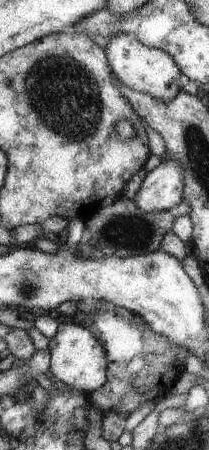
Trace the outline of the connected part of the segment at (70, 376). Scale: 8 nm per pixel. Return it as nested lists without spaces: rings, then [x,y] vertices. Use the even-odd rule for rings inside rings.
[[[74,321],[62,323],[58,334],[49,340],[51,354],[50,377],[57,383],[68,384],[72,388],[78,388],[80,392],[86,392],[90,396],[98,388],[102,388],[108,382],[109,366],[107,349],[99,341],[99,337],[82,324]]]

